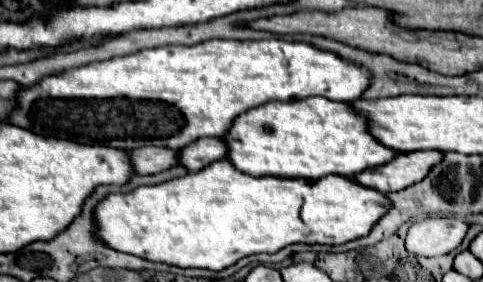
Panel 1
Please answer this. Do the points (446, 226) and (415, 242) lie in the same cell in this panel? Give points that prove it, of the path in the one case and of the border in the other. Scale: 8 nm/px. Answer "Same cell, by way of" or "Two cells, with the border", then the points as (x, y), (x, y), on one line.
Same cell, by way of (430, 237)

